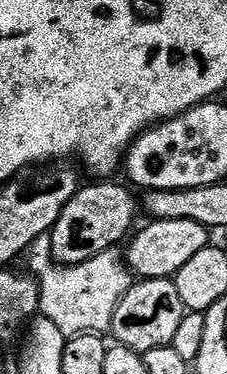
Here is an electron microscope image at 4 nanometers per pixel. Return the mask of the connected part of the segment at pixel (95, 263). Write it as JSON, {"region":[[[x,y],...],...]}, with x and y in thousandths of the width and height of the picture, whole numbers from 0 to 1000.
{"region":[[[198,626],[128,655],[115,690],[137,693],[128,725],[172,757],[176,845],[233,858],[291,901],[485,888],[498,837],[515,837],[533,794],[551,794],[586,754],[537,668],[427,676],[427,687],[357,698],[357,709],[269,709],[225,690],[225,631]]]}

